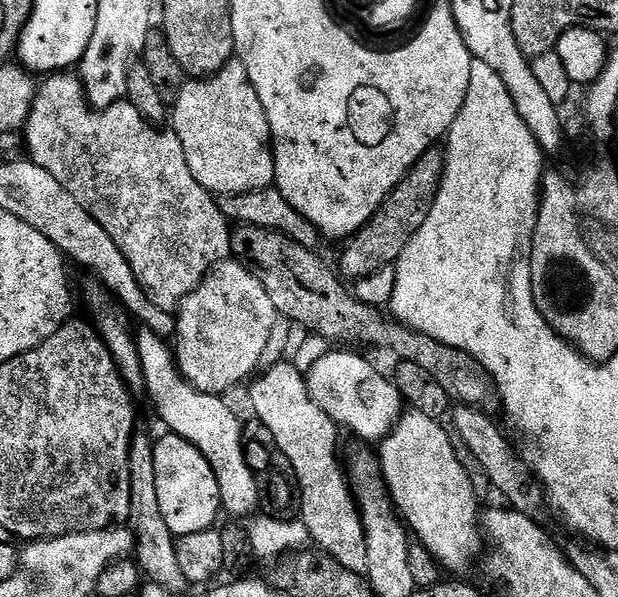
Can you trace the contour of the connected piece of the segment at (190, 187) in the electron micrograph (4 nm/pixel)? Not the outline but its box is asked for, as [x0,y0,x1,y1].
[24,73,231,309]

